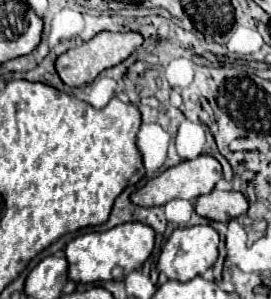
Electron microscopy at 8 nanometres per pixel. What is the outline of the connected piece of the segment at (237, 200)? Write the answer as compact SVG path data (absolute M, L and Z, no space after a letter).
M213 190L195 200L195 212L207 220L229 222L239 218L249 208L245 196L241 192L219 192Z

